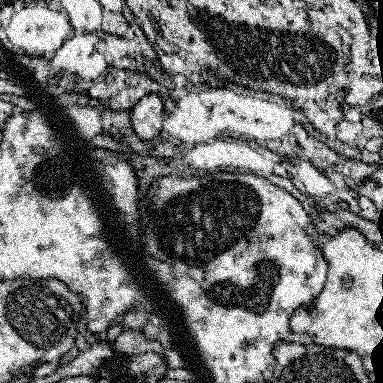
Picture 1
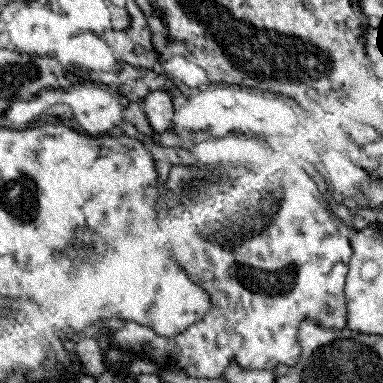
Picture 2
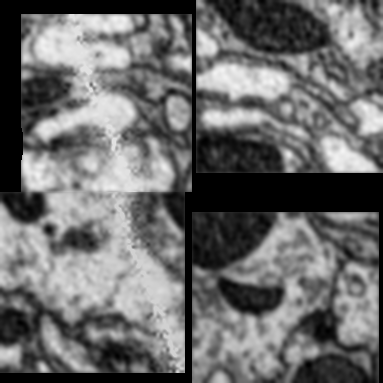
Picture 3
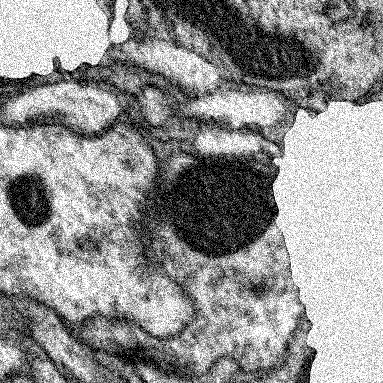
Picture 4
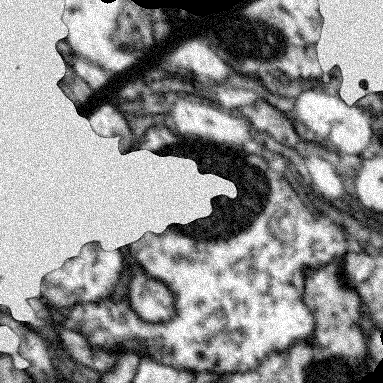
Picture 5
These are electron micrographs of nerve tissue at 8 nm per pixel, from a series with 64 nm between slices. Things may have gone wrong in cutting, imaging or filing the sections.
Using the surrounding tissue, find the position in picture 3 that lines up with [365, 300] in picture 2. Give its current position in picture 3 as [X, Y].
[352, 317]

